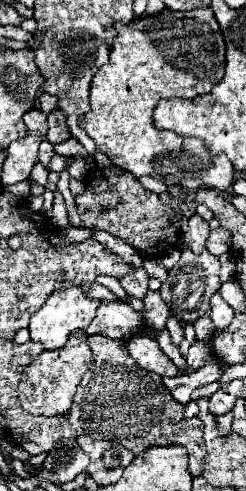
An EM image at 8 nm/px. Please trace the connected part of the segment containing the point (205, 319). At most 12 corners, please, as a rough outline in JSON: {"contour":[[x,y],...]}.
{"contour":[[209,316],[195,322],[197,340],[211,338],[213,324]]}

